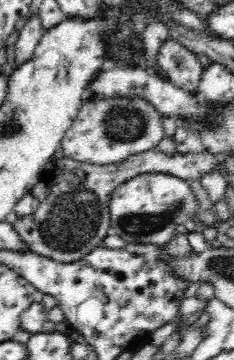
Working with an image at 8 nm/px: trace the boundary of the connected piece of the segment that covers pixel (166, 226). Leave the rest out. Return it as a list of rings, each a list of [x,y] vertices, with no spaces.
[[[163,172],[142,173],[121,184],[109,203],[110,232],[128,244],[163,246],[177,234],[177,225],[197,217],[200,202],[186,179]]]

